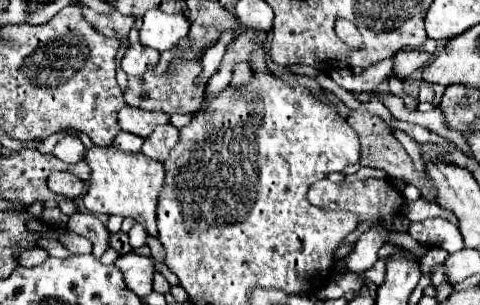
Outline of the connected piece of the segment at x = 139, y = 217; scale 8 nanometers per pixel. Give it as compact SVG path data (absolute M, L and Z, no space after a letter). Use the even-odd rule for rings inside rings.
M113 146L89 148L85 154L85 162L91 166L91 180L89 180L91 186L83 196L85 208L95 214L119 214L123 218L129 216L135 222L139 222L149 236L157 236L155 210L157 210L159 190L163 190L163 178L165 178L163 164L149 160L141 152L123 154Z

